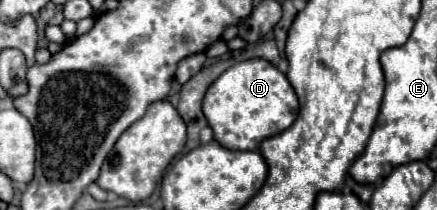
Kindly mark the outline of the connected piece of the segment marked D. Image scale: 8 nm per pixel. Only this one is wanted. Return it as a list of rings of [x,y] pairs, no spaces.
[[[261,58],[237,62],[225,70],[203,98],[203,114],[213,130],[215,142],[227,150],[257,150],[265,138],[287,130],[297,118],[299,102],[293,86],[273,64]]]

